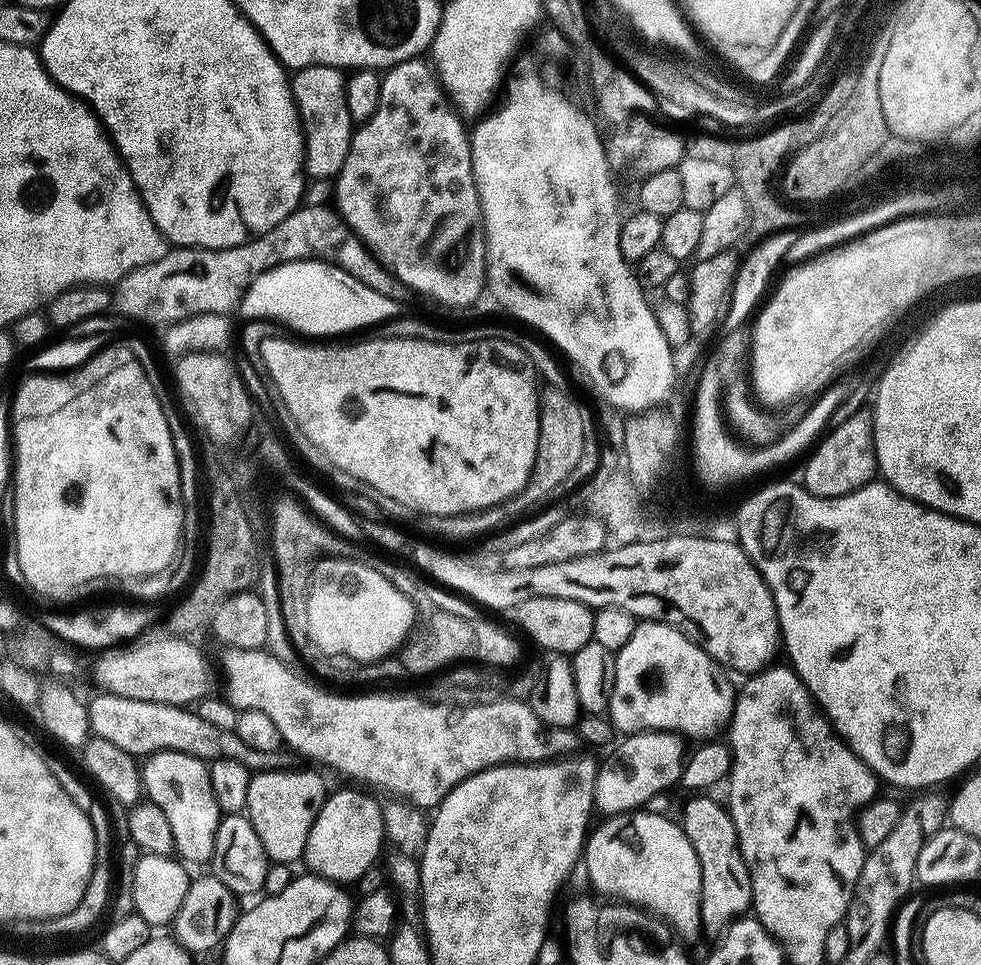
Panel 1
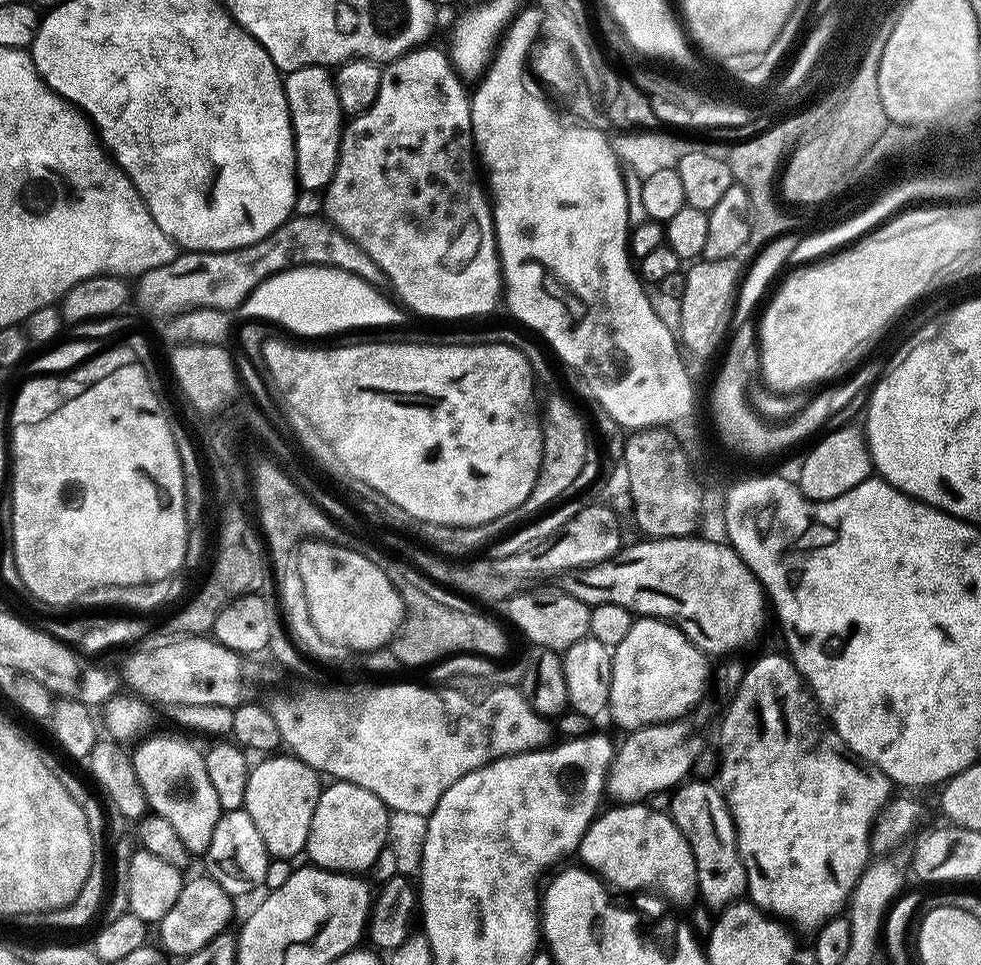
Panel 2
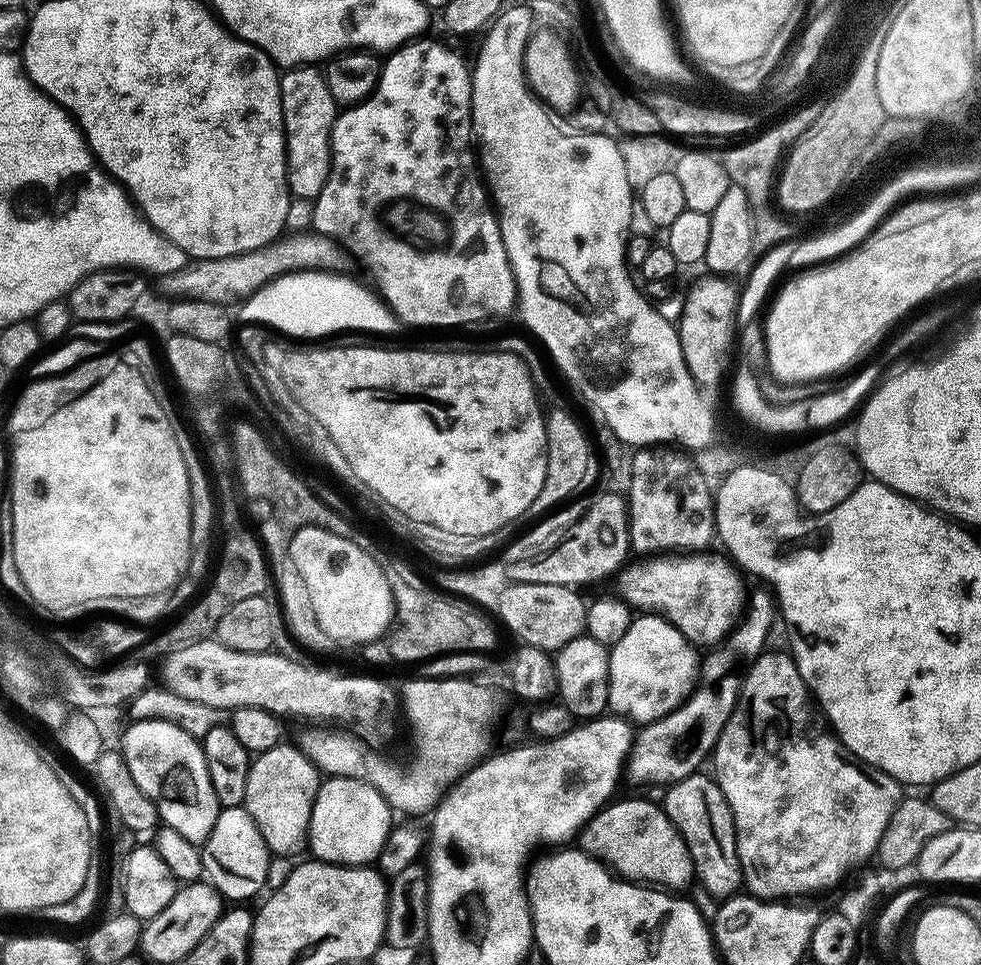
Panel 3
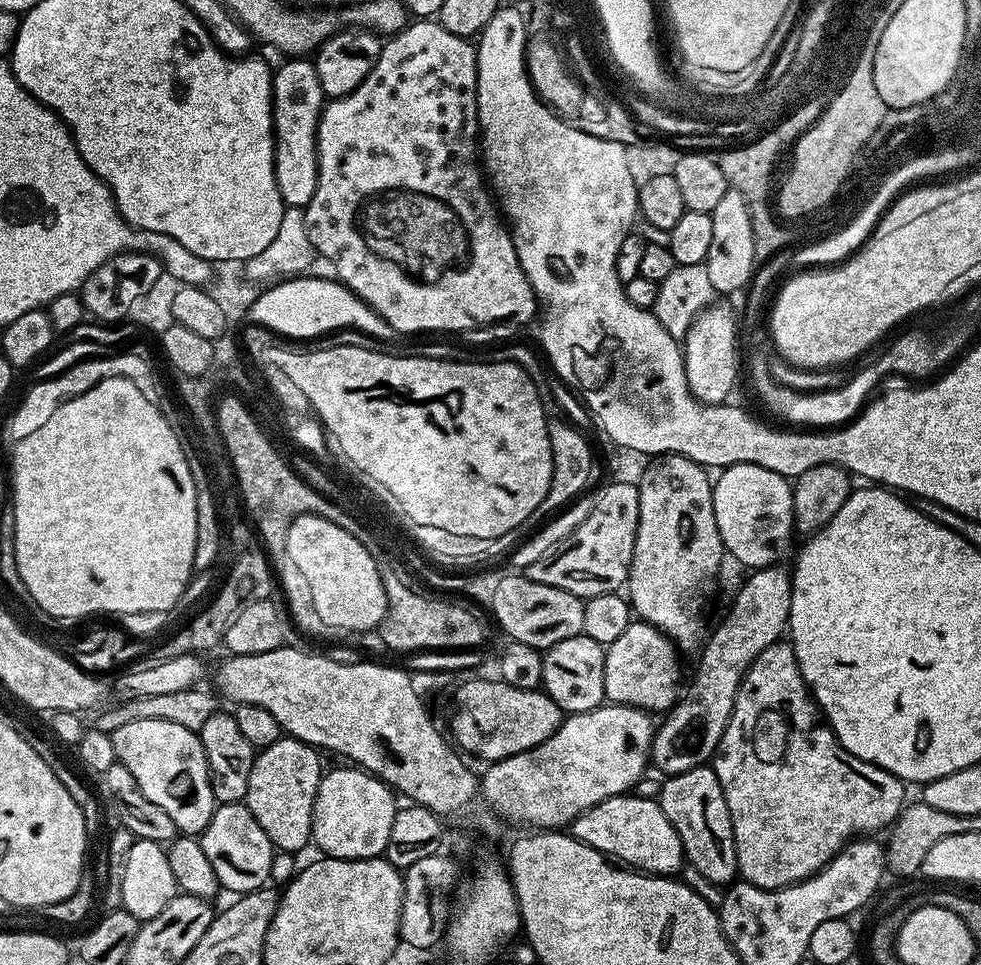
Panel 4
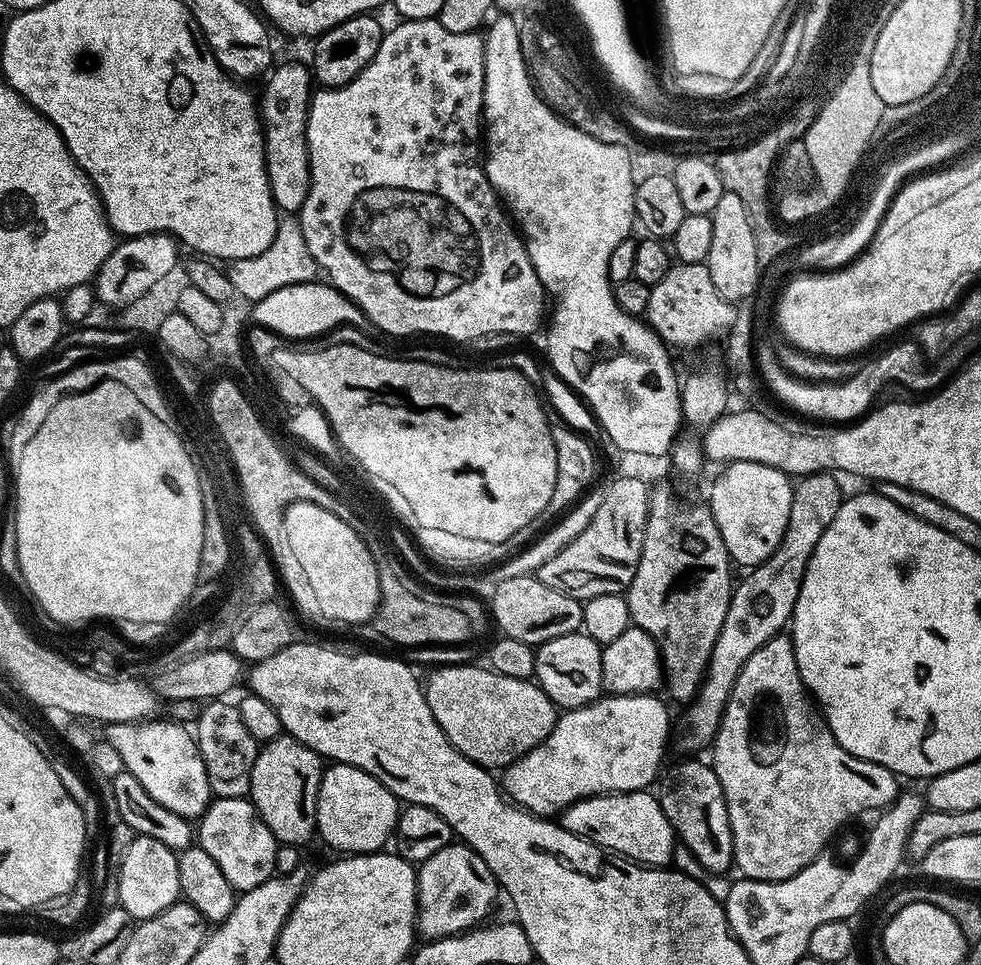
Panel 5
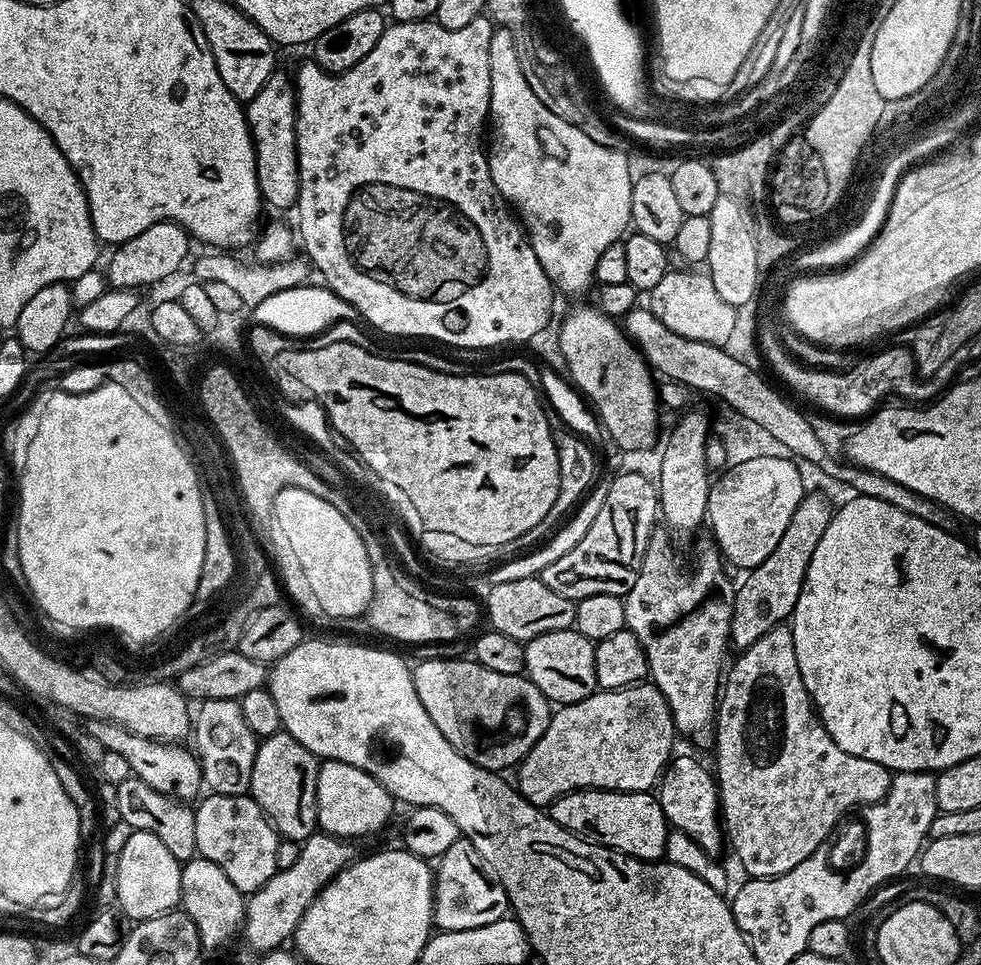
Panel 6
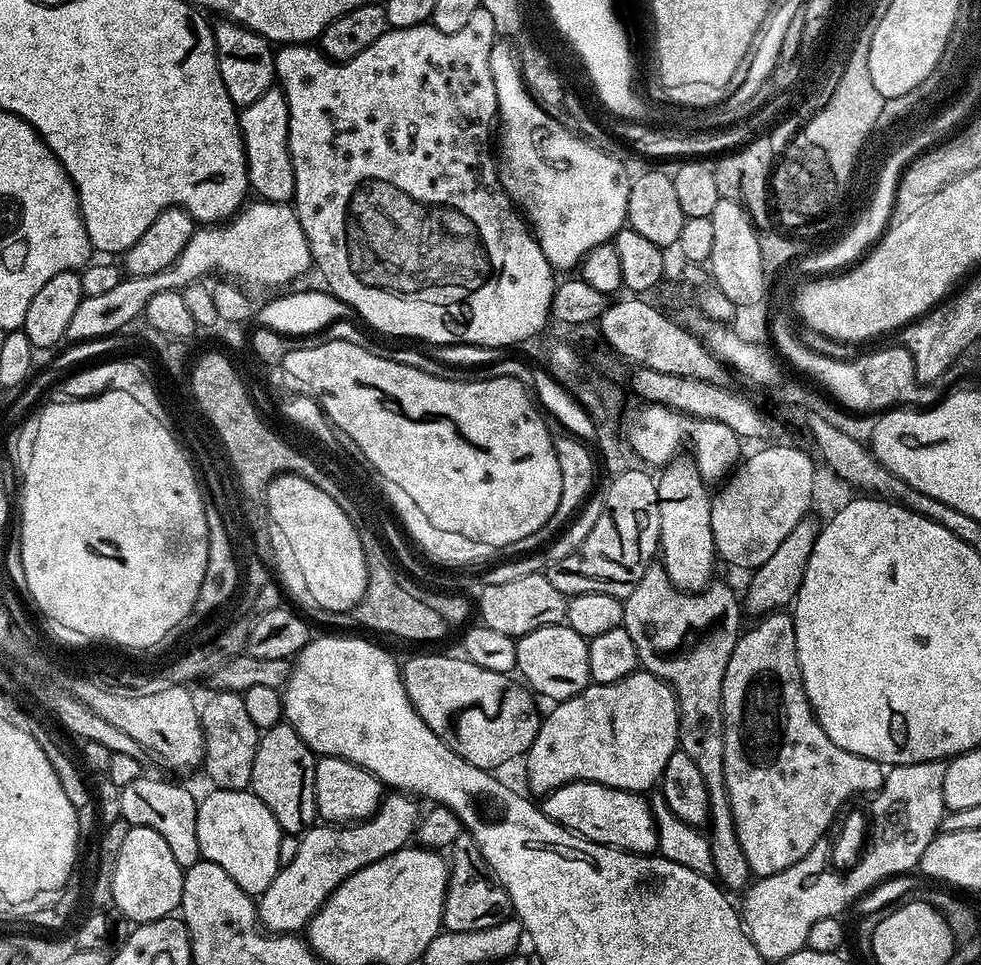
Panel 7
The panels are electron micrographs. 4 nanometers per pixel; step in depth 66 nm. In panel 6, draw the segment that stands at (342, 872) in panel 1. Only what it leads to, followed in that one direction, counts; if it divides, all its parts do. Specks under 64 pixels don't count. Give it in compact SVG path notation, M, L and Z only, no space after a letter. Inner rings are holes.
M337 760L323 761L316 770L316 823L330 836L338 836L342 840L355 841L355 836L368 836L376 832L392 816L394 797L378 783L366 770L358 766L350 766Z

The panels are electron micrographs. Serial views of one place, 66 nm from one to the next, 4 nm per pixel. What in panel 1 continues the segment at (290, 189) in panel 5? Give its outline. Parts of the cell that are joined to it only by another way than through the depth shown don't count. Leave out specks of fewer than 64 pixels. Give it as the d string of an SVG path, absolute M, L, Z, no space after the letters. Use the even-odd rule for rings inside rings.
M306 66L291 73L292 97L304 129L304 171L312 180L331 181L342 170L352 141L354 121L346 110L346 76L330 66Z

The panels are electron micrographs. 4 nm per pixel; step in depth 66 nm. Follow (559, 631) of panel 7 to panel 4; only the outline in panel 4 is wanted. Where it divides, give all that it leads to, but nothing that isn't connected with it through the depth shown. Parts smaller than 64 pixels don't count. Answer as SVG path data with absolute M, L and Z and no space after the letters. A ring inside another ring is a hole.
M586 635L566 638L543 653L540 661L540 678L543 691L557 703L564 714L589 712L605 703L604 661L605 645L594 642L594 638Z

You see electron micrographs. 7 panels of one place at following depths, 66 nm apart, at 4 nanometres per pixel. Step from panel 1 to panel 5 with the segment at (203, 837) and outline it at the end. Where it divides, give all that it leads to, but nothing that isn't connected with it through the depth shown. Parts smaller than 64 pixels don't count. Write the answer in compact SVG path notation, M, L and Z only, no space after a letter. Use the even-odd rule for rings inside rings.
M168 718L161 724L156 723L109 724L103 729L103 739L118 750L124 771L134 774L134 778L142 782L142 790L146 790L154 802L166 806L166 810L178 814L183 820L199 821L214 797L195 735L183 723Z

